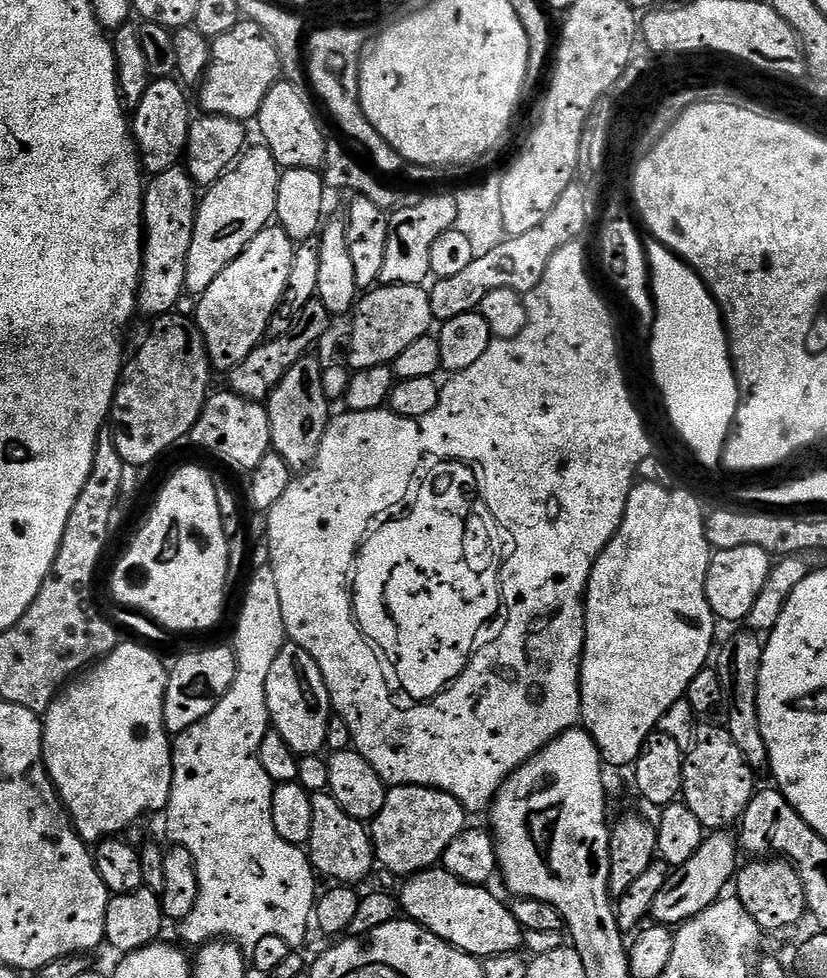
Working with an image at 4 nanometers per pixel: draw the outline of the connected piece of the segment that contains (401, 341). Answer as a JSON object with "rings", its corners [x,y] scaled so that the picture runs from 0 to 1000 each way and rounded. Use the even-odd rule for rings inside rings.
{"rings":[[[470,290],[456,292],[434,304],[424,320],[426,349],[421,352],[422,377],[446,376],[458,372],[473,373],[474,369],[497,354],[502,348],[519,343],[525,328],[520,317],[520,305],[507,290]]]}

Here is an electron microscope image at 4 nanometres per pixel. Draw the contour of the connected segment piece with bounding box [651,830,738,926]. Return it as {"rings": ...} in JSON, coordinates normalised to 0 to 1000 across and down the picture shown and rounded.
{"rings":[[[866,849],[852,854],[849,865],[844,865],[844,873],[839,873],[839,877],[834,877],[834,881],[822,888],[809,891],[805,906],[796,910],[796,918],[791,918],[787,940],[794,945],[821,947],[874,917],[878,912],[875,907],[886,903],[892,891],[890,871],[892,859],[884,850]]]}

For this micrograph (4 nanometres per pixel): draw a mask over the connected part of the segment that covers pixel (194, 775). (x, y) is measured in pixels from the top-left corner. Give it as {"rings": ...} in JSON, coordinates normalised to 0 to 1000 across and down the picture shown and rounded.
{"rings":[[[319,579],[319,581],[312,582],[306,587],[305,594],[302,593],[304,589],[299,594],[299,597],[301,596],[300,602],[297,602],[299,597],[294,602],[294,605],[296,604],[295,615],[290,618],[290,631],[285,634],[285,651],[278,655],[278,662],[285,668],[285,692],[278,701],[278,706],[273,706],[273,710],[264,718],[264,722],[259,722],[259,726],[254,726],[254,730],[249,730],[249,734],[235,738],[235,742],[230,742],[222,748],[212,749],[208,758],[208,807],[206,808],[203,824],[197,827],[196,835],[198,834],[198,843],[203,846],[203,855],[208,858],[207,862],[214,867],[230,869],[230,873],[235,877],[235,885],[239,890],[239,918],[235,922],[235,930],[230,930],[230,935],[220,943],[224,961],[221,964],[224,966],[245,967],[255,962],[270,959],[279,964],[289,965],[291,970],[304,971],[307,967],[312,967],[312,963],[317,963],[317,959],[330,957],[331,959],[341,959],[341,963],[346,963],[349,970],[358,971],[364,968],[362,965],[371,959],[372,945],[375,949],[380,941],[385,919],[385,907],[382,908],[385,893],[377,887],[374,872],[364,864],[346,861],[346,857],[340,857],[336,849],[331,849],[331,836],[326,832],[331,803],[326,791],[322,791],[322,787],[317,787],[317,779],[312,775],[312,766],[317,763],[317,755],[322,755],[322,751],[326,746],[324,723],[322,722],[322,692],[326,690],[326,680],[331,678],[331,673],[336,673],[341,661],[346,657],[346,647],[341,636],[341,616],[336,616],[336,599],[331,596],[329,580]]]}

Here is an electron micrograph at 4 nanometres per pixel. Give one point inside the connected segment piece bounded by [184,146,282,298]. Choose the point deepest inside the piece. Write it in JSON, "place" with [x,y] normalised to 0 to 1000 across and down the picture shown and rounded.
{"place":[294,207]}

